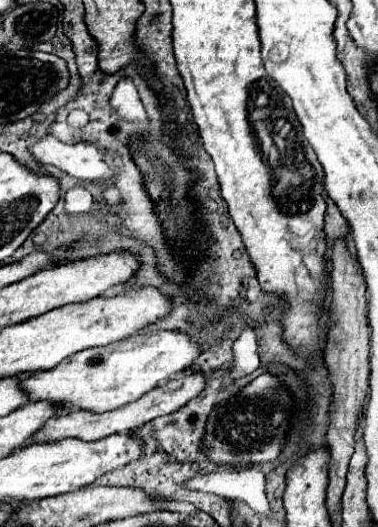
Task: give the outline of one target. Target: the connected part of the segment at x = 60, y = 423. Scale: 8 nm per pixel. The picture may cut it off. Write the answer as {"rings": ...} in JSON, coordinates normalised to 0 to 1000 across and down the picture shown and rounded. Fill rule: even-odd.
{"rings":[[[505,706],[505,710],[489,710],[489,713],[474,713],[463,721],[447,721],[426,732],[415,732],[410,740],[399,740],[394,748],[384,748],[378,755],[325,770],[325,774],[310,774],[310,778],[288,778],[288,782],[235,782],[235,778],[188,778],[183,786],[161,786],[156,793],[135,793],[119,812],[93,824],[87,839],[103,843],[103,839],[130,839],[130,835],[161,835],[161,831],[214,831],[214,835],[262,835],[262,831],[278,831],[278,827],[294,827],[294,824],[315,824],[315,820],[336,820],[336,816],[357,816],[357,812],[373,812],[378,805],[389,805],[394,797],[415,793],[415,789],[437,789],[437,786],[452,786],[452,782],[468,782],[479,770],[489,770],[489,763],[521,755],[537,736],[548,729],[548,717],[537,706]]]}

